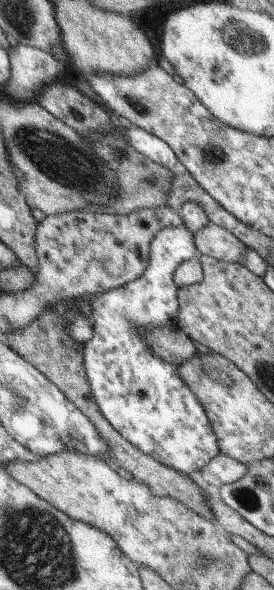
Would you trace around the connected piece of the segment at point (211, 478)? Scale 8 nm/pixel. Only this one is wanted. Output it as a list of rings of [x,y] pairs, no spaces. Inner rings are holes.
[[[220,453],[201,472],[203,479],[208,484],[214,487],[221,487],[222,485],[244,478],[248,469],[247,464],[241,460]]]

